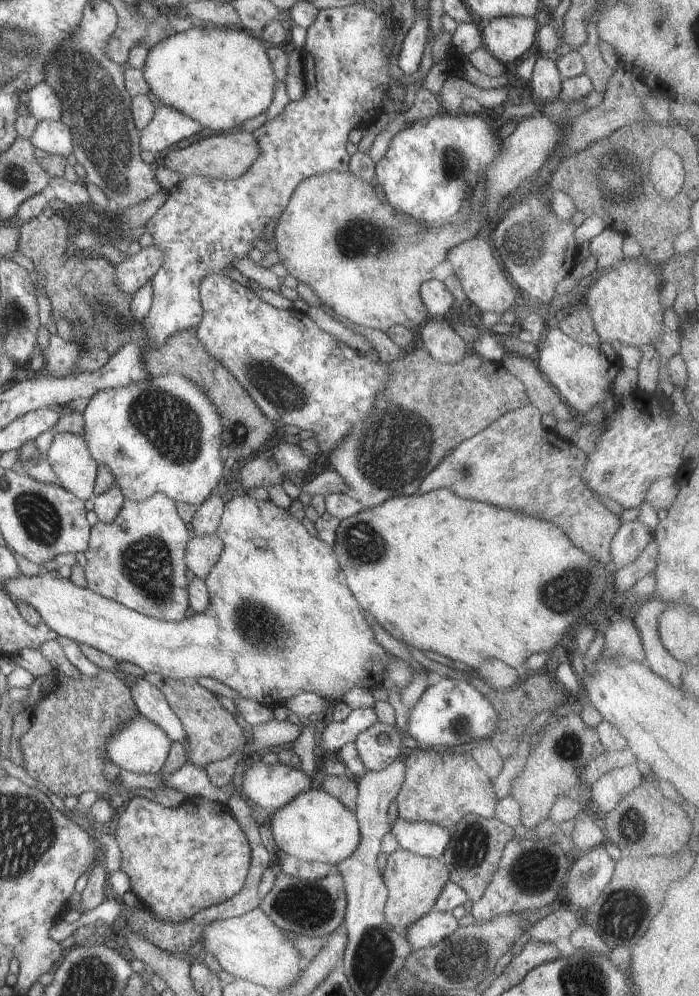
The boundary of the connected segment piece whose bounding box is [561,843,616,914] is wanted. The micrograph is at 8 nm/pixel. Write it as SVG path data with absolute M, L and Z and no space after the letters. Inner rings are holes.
M600 843L571 863L561 895L580 914L597 902L612 880L616 862L610 860L605 845Z

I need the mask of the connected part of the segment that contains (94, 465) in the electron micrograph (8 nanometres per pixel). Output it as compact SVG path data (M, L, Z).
M56 433L50 448L47 450L46 458L49 460L53 471L58 477L58 483L67 491L76 495L81 501L88 500L94 496L94 481L99 464L92 458L86 439L81 434Z

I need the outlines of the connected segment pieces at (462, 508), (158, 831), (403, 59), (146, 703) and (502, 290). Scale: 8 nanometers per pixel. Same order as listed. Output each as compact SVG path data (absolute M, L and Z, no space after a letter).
M434 489L426 494L400 495L378 506L363 509L360 513L342 519L336 528L336 540L333 546L341 569L345 571L346 582L361 604L363 610L369 612L372 618L391 634L396 640L402 640L407 646L418 650L432 650L453 661L459 660L470 666L475 673L487 659L501 660L505 665L517 671L523 670L528 658L538 652L554 652L559 645L562 634L568 627L581 620L590 608L602 603L603 590L610 588L606 583L606 573L597 559L580 550L567 535L555 525L540 522L536 518L524 516L520 512L498 510L486 504L462 500L450 490Z
M132 797L132 800L130 800L128 806L126 806L123 814L118 818L115 839L121 850L120 870L124 871L130 877L132 892L143 902L145 906L144 910L148 909L152 911L163 921L179 923L189 919L199 910L211 907L212 905L216 906L222 901L232 898L239 890L242 890L242 887L245 885L249 866L251 865L251 848L248 839L241 829L241 826L238 824L238 821L230 812L230 809L225 804L212 802L204 797L188 798L184 804L176 808L166 808L157 802L148 800L146 797Z
M416 9L416 14L417 19L401 42L400 55L398 56L398 66L406 77L416 74L420 70L420 60L424 56L426 38L430 32L427 24L429 23L428 12L425 11L425 15L420 15Z
M144 677L130 680L130 690L138 713L160 725L172 742L187 739L180 719L170 708L166 697L152 683Z
M474 235L471 239L466 239L452 247L448 251L446 259L452 264L454 275L457 275L462 290L470 302L476 306L478 313L484 311L504 314L514 308L516 288L510 276L505 272L500 258L496 252L492 252L492 248L486 240Z

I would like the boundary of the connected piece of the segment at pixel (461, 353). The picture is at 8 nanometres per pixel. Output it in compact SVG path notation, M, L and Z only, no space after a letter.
M429 318L420 328L420 338L433 359L449 365L462 362L469 352L466 342L443 318Z

